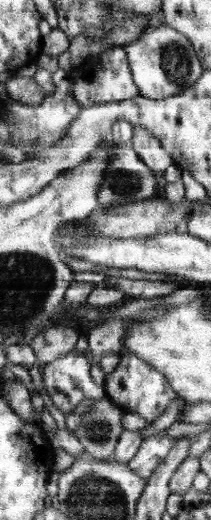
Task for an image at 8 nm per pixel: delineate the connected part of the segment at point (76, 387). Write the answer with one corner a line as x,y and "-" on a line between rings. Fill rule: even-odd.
77,351
55,363
47,363
43,383
53,399
53,405
65,417
71,415
71,411
81,401
99,401
107,397
105,387
97,385
91,377
89,359
79,355

